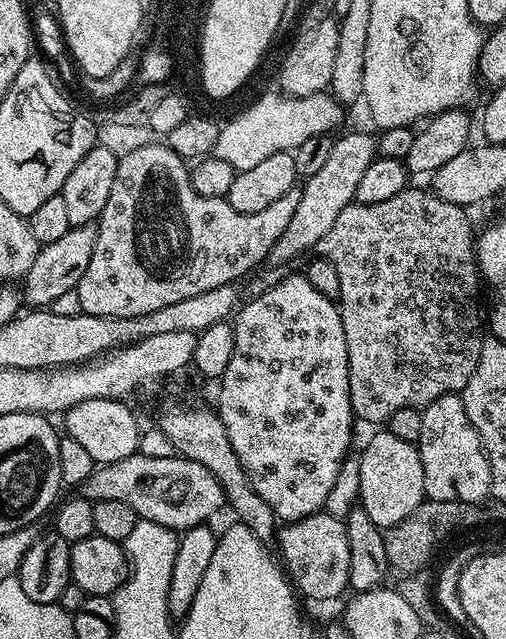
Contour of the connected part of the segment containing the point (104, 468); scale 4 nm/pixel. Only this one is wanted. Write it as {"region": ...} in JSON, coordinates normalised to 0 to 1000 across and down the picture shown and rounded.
{"region":[[[267,709],[249,714],[249,720],[208,723],[192,728],[182,742],[166,753],[164,778],[178,784],[241,782],[241,789],[257,789],[265,795],[271,812],[304,820],[320,820],[328,826],[362,833],[401,823],[447,787],[439,757],[399,726],[362,714],[296,714]]]}

